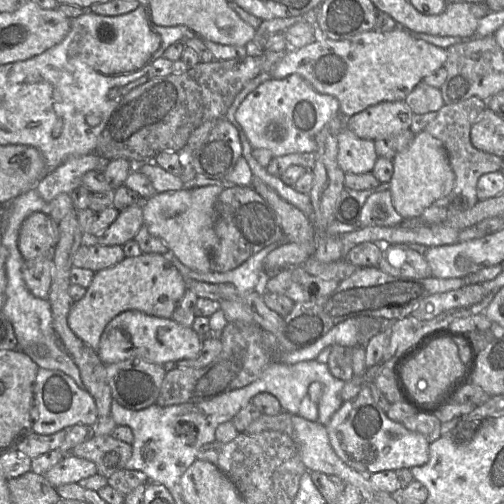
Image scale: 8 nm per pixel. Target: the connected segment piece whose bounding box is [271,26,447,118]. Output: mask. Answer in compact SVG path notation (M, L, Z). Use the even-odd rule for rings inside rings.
M396 26L389 32L371 30L344 40L318 38L300 49L287 50L271 70L271 77L283 79L293 74L301 76L319 93L334 96L339 101L340 114L350 118L381 102L405 101L426 76L444 67L446 60L446 49L417 39L403 27Z

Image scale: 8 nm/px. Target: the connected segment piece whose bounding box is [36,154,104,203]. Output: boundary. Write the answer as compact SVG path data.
M94 154L83 155L79 157L72 157L66 160L64 163L59 165L53 170L49 170L36 184L36 189L39 195L46 203L50 203L59 194L67 193L70 194L75 187L80 184L81 177L86 172L99 169L103 171L103 166L100 166L101 158Z

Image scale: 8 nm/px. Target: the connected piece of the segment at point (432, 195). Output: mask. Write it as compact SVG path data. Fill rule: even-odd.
M427 131L418 133L411 145L394 157L394 173L390 183L392 201L403 219L421 216L437 200L446 197L455 184L455 174L450 166L443 143Z

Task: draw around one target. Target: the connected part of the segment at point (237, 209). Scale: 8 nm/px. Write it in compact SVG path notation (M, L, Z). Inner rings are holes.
M251 186L224 189L216 203L216 246L211 253L212 272L227 272L266 246L283 239L280 219L272 206Z

